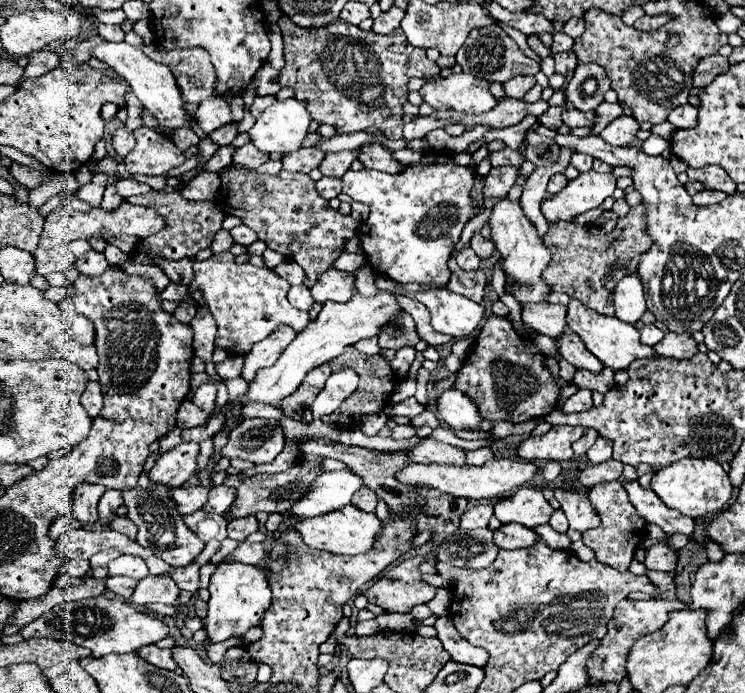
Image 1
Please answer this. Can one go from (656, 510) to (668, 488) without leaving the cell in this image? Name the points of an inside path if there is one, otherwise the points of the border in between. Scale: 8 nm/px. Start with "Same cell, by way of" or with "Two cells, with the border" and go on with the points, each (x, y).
Two cells, with the border (650, 489), (655, 492), (667, 508), (675, 509), (683, 514), (683, 516), (690, 516), (696, 521)

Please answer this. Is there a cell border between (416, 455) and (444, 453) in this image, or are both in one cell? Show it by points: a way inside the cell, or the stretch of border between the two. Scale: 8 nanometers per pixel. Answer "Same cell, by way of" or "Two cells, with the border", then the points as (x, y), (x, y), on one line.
Same cell, by way of (430, 448)

